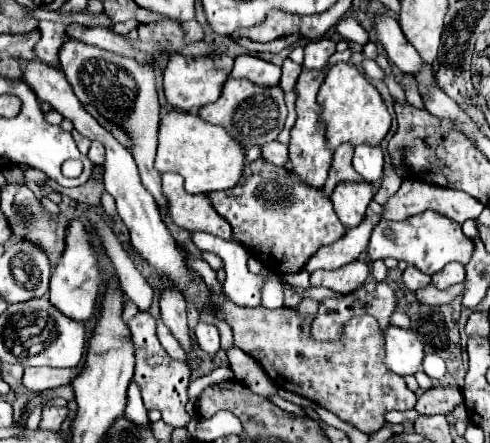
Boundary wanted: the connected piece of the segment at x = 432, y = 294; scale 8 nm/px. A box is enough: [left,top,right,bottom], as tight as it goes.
[416,283,464,305]

